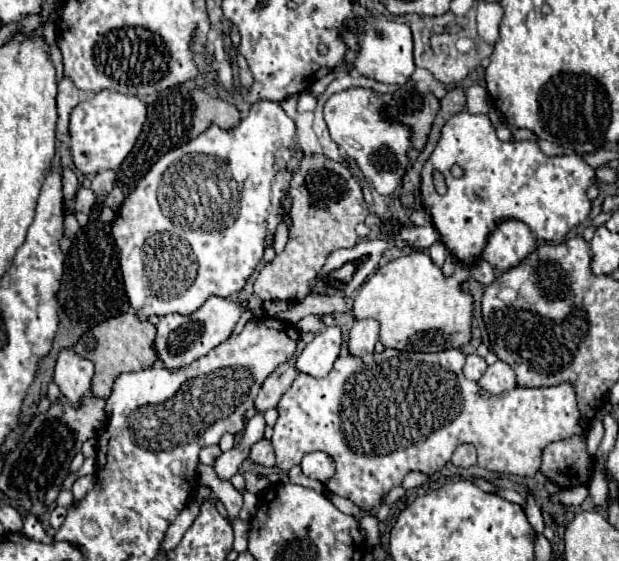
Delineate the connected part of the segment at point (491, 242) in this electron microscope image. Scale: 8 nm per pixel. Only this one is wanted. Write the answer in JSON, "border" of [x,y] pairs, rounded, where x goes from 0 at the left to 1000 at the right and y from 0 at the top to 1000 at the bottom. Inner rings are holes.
{"border":[[[817,392],[808,396],[808,403],[801,403],[801,410],[792,417],[779,460],[808,485],[817,485],[824,474],[837,474],[850,453],[859,453],[863,439],[866,424],[847,396]]]}

